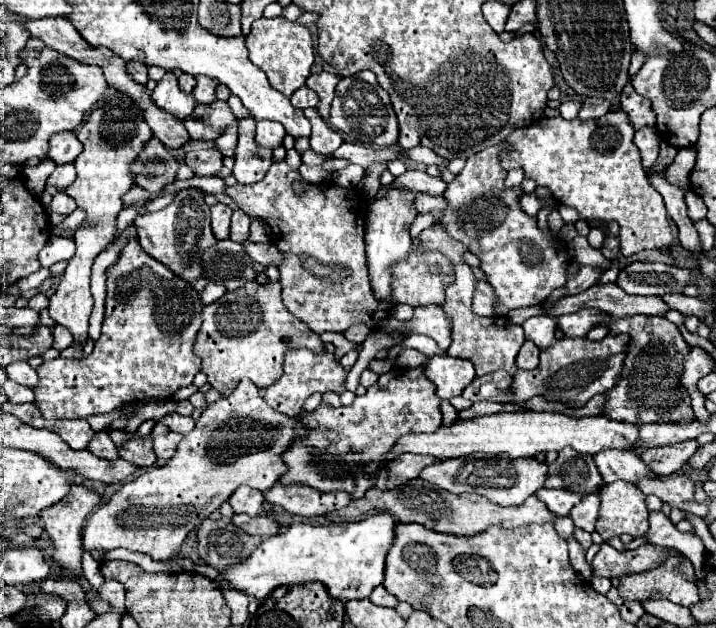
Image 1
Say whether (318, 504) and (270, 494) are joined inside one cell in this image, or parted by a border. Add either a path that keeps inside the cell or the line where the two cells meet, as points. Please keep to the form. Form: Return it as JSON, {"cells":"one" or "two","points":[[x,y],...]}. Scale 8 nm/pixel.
{"cells":"one","points":[[296,503]]}

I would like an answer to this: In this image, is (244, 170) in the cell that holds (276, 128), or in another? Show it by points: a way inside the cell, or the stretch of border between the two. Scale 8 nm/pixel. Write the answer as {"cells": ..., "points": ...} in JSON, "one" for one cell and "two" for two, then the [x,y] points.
{"cells":"two","points":[[256,122],[256,146],[260,147],[262,150],[272,150]]}

